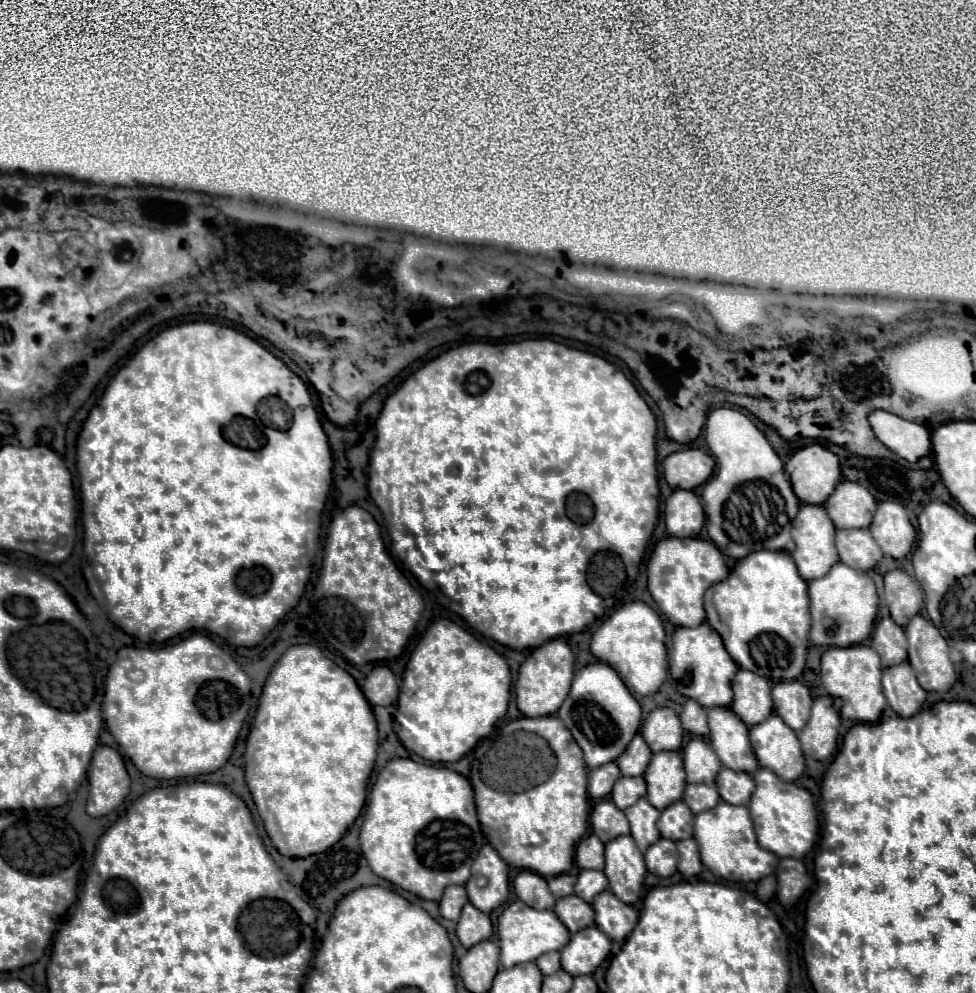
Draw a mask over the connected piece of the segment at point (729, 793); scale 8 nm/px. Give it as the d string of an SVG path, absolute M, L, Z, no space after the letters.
M723 767L717 775L717 791L721 799L731 805L747 805L751 791L755 791L755 781L749 773Z

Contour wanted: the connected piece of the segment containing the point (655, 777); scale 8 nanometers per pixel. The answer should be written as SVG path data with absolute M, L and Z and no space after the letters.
M677 751L655 753L643 777L647 781L647 801L653 807L659 807L659 811L683 797L685 771Z

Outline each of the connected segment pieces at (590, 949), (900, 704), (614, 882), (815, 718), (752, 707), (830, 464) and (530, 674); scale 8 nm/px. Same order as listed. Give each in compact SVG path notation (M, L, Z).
M587 927L583 931L577 931L575 935L571 935L569 943L561 949L561 967L569 973L569 975L591 975L606 958L615 956L611 952L612 942L607 939L607 935L603 935L603 931L599 931L597 927Z
M907 661L883 669L883 691L899 717L911 717L919 713L927 697L927 693L917 683L915 669Z
M621 835L605 845L605 869L609 889L623 903L635 903L645 877L643 853L637 849L631 835Z
M823 695L813 699L811 717L803 731L799 731L801 749L807 757L823 761L837 751L837 735L839 735L841 717L835 709L835 701L831 695Z
M739 669L733 679L733 703L731 709L739 719L743 719L747 725L761 723L773 713L773 701L771 701L771 685L767 679Z
M817 443L799 449L785 465L785 471L801 503L823 505L841 481L837 455Z
M551 639L543 643L543 647L533 649L533 653L521 663L519 677L515 685L517 693L517 707L527 717L541 717L541 715L555 715L571 689L573 679L573 663L575 657L569 645L563 639Z

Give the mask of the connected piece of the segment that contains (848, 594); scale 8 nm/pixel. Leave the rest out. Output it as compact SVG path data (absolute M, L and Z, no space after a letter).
M835 563L825 577L809 581L811 641L823 647L849 647L869 637L879 607L873 579L845 563Z

